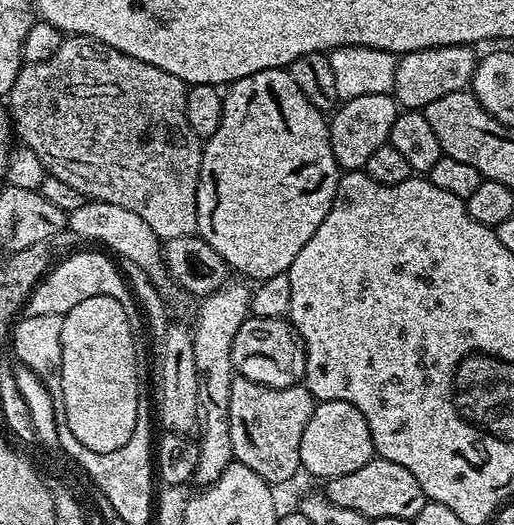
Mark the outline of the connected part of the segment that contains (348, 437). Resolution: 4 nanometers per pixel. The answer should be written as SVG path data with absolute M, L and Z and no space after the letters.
M333 400L316 405L309 416L309 424L305 424L305 432L301 432L299 464L304 471L308 470L320 480L349 476L349 472L357 472L357 468L369 464L373 457L376 457L376 453L369 424L365 416L361 416L357 408L353 408L353 404Z

